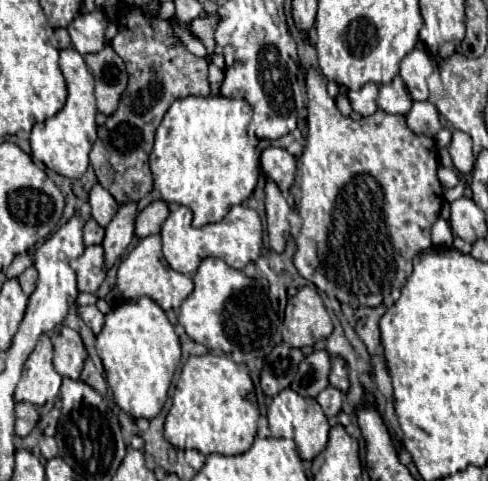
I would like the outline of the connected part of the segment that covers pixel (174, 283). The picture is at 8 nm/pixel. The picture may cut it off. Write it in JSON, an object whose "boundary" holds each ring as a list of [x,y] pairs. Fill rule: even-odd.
{"boundary":[[[154,234],[154,236],[142,238],[138,242],[138,246],[120,262],[116,288],[120,290],[124,300],[138,300],[142,296],[148,296],[148,298],[152,298],[166,312],[170,308],[174,308],[174,310],[180,308],[180,304],[192,292],[192,280],[188,276],[172,272],[172,268],[168,268],[168,264],[162,258],[160,236]],[[170,274],[172,274],[172,280],[170,280]]]}

